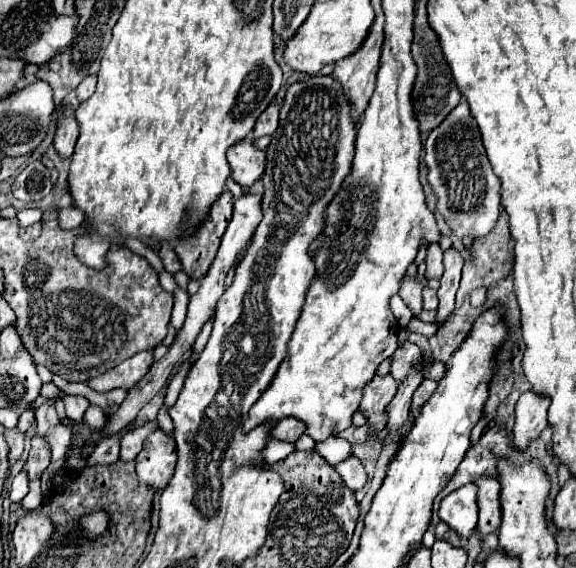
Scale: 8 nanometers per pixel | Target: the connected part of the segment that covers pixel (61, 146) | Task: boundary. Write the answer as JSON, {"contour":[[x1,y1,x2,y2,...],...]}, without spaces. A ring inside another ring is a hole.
{"contour":[[59,107,61,111,61,123,57,127,57,135,55,135,55,151,59,153,59,157,63,159,69,159,73,155,73,147,75,147,75,141,77,141,77,121,75,121,75,115,73,115,73,109,65,109,65,107]]}

